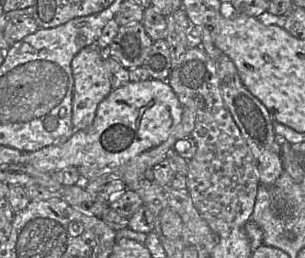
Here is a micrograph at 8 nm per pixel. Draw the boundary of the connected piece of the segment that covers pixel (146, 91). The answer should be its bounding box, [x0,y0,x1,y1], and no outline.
[19,79,183,172]

